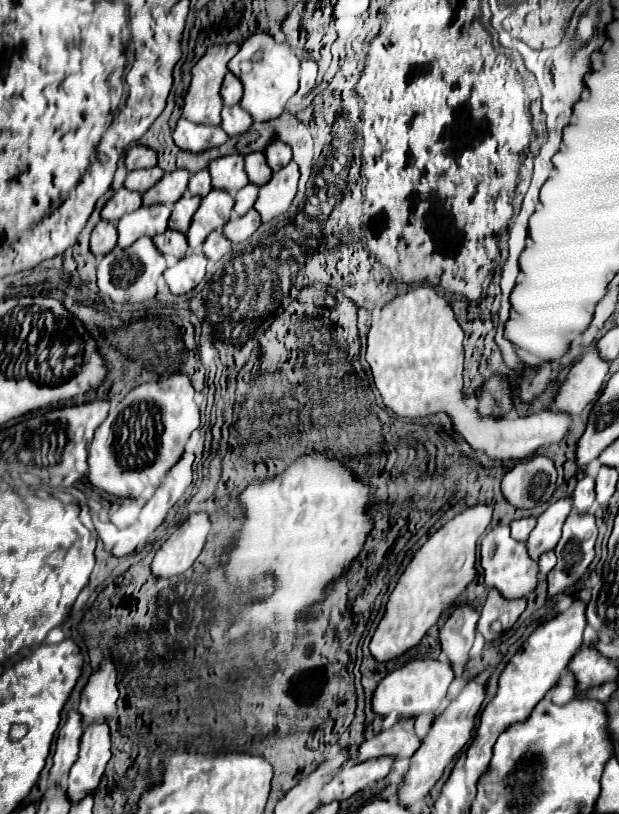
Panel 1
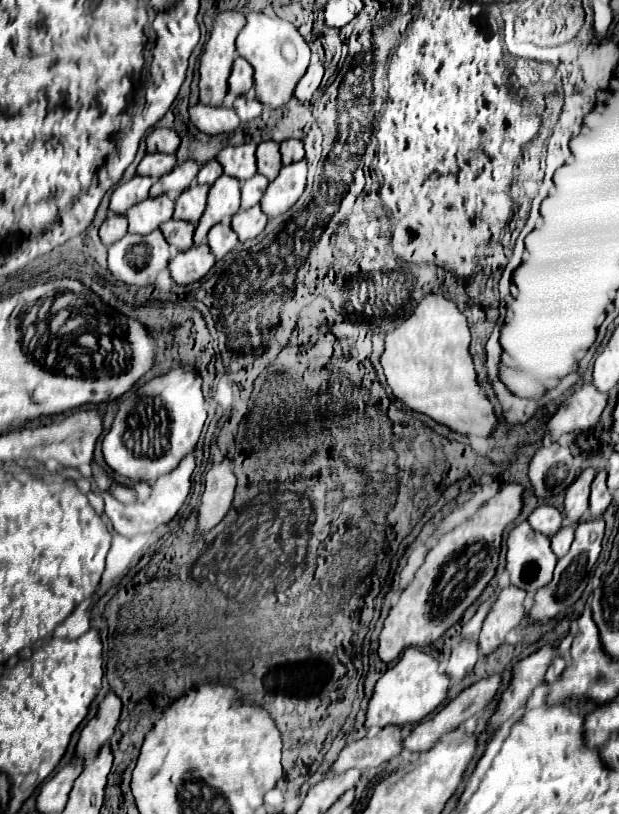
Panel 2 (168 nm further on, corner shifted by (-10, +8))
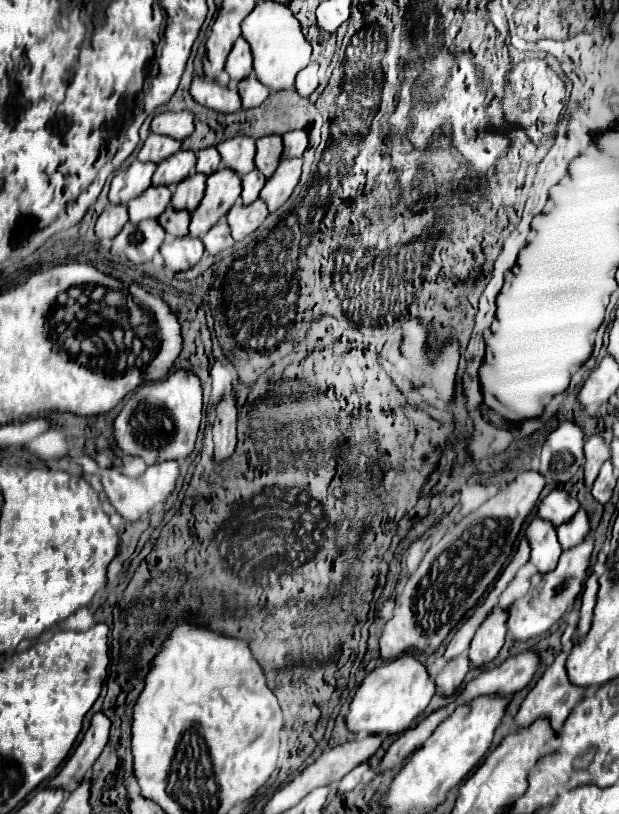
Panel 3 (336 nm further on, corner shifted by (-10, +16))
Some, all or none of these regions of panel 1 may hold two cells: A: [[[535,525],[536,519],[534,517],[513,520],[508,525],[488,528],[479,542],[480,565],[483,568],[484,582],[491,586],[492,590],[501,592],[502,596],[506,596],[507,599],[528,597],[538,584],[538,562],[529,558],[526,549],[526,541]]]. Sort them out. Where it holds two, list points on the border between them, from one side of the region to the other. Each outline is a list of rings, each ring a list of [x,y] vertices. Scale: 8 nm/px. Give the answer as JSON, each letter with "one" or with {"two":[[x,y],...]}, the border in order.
{"A":{"two":[[508,525],[509,534],[525,543]]}}

